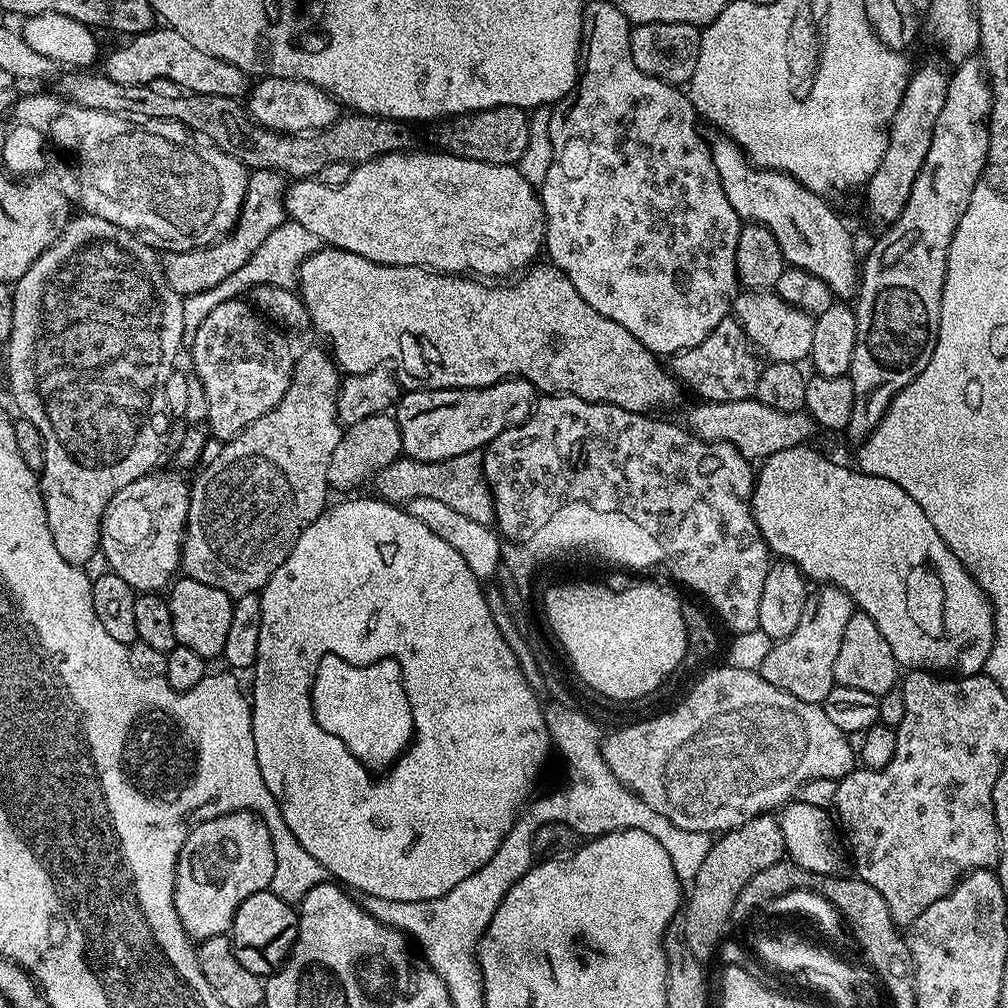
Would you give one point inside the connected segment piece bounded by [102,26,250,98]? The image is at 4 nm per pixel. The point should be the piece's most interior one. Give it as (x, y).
(162, 54)

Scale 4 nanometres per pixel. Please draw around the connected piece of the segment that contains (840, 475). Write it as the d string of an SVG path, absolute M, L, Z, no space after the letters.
M812 446L778 450L778 454L768 457L759 465L752 489L752 513L762 538L768 543L769 553L789 560L791 564L797 564L809 581L827 582L841 588L859 611L874 618L874 626L878 626L878 630L882 630L882 638L890 642L890 650L894 650L894 658L901 669L927 670L937 674L961 676L975 676L983 673L984 663L986 658L990 658L992 643L996 640L992 604L988 600L988 595L976 585L976 580L964 569L962 562L958 562L950 546L942 542L938 530L930 526L930 518L922 514L922 506L918 506L918 502L914 502L914 498L910 498L910 494L906 494L906 490L902 490L898 482L890 482L890 478L878 478L859 471L855 467L852 468L827 460L822 453L815 452Z

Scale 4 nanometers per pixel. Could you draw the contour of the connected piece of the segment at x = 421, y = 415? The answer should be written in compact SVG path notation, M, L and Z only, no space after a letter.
M499 380L485 388L421 388L405 391L394 408L402 434L403 455L409 460L438 462L483 449L507 428L521 424L538 399L528 380Z

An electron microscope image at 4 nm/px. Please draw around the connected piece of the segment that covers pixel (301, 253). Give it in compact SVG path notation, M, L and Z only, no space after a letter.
M291 219L285 220L267 235L262 242L262 246L251 255L249 262L246 262L238 271L230 274L229 278L220 282L217 286L212 286L208 290L200 291L198 294L183 297L184 314L184 335L191 338L201 326L203 319L207 317L222 302L243 297L259 285L274 285L276 287L286 287L295 289L298 284L301 262L310 254L323 247L323 241L316 234L307 230L306 226L301 226Z

